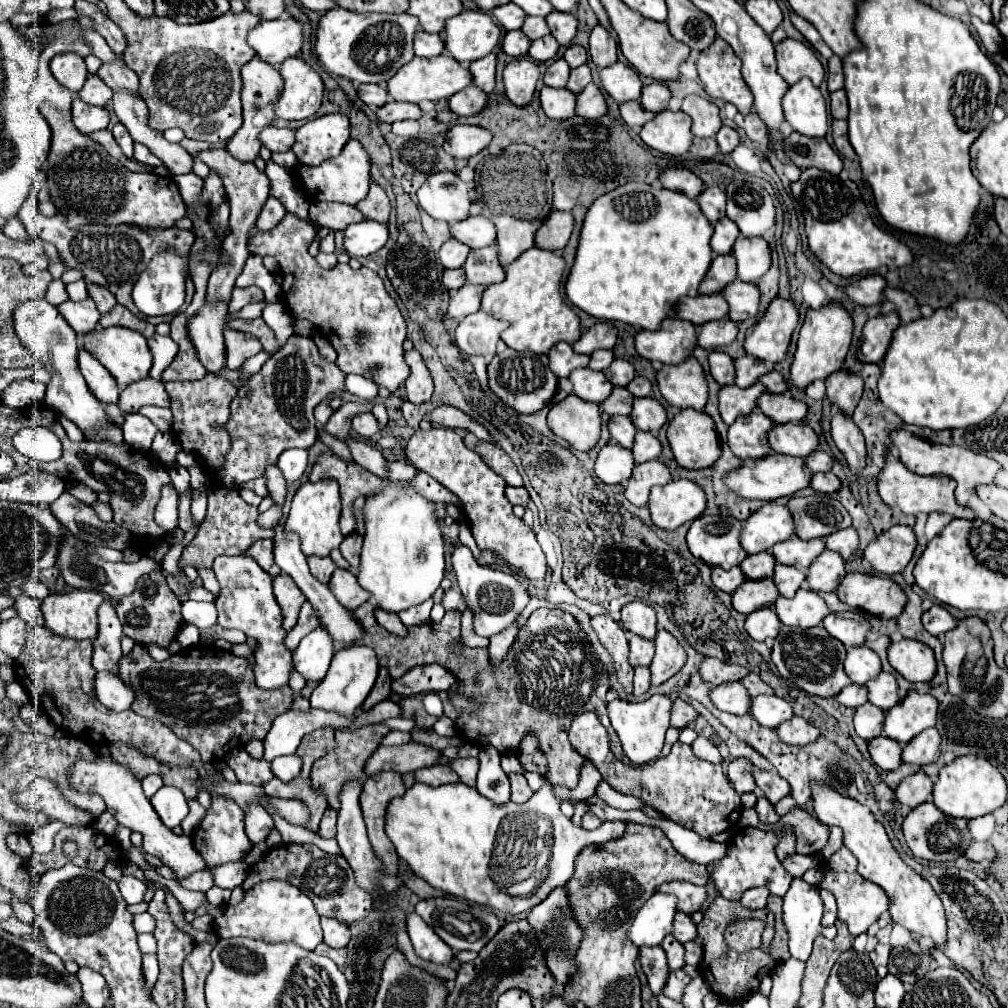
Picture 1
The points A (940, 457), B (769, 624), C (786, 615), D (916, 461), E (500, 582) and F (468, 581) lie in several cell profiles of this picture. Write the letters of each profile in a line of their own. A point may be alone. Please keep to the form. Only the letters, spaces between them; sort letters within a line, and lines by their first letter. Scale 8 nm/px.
A D
B
C
E F

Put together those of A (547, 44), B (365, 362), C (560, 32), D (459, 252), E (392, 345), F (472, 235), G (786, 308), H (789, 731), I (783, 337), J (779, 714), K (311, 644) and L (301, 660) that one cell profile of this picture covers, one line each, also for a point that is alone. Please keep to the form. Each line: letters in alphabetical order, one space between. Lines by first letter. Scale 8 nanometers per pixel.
A
B E
C
D
F
G I
H
J
K L

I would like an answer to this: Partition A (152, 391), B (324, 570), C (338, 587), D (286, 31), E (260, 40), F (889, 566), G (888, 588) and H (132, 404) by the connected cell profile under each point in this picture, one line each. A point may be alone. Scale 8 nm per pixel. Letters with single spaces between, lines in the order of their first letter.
A H
B
C
D E
F
G

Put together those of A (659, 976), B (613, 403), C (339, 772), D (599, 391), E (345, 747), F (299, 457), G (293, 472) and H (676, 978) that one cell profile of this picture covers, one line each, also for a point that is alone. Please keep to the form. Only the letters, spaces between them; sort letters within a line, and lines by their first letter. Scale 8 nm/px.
A
B
C E
D
F G
H

